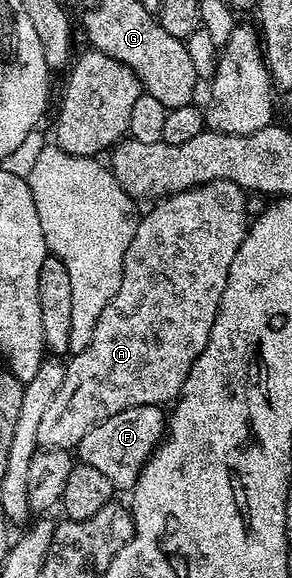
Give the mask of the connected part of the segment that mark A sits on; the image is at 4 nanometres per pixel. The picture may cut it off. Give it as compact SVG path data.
M213 180L159 199L153 205L155 208L139 219L136 234L124 254L120 290L116 290L100 318L96 318L92 342L69 357L64 382L60 382L52 402L48 402L40 417L40 427L36 430L39 449L77 449L88 430L100 426L112 414L120 414L120 410L145 404L166 406L177 400L196 358L200 358L208 342L208 334L212 334L220 298L224 298L224 286L228 286L232 258L236 258L236 250L240 250L240 242L246 237L246 199L247 193L236 182Z

